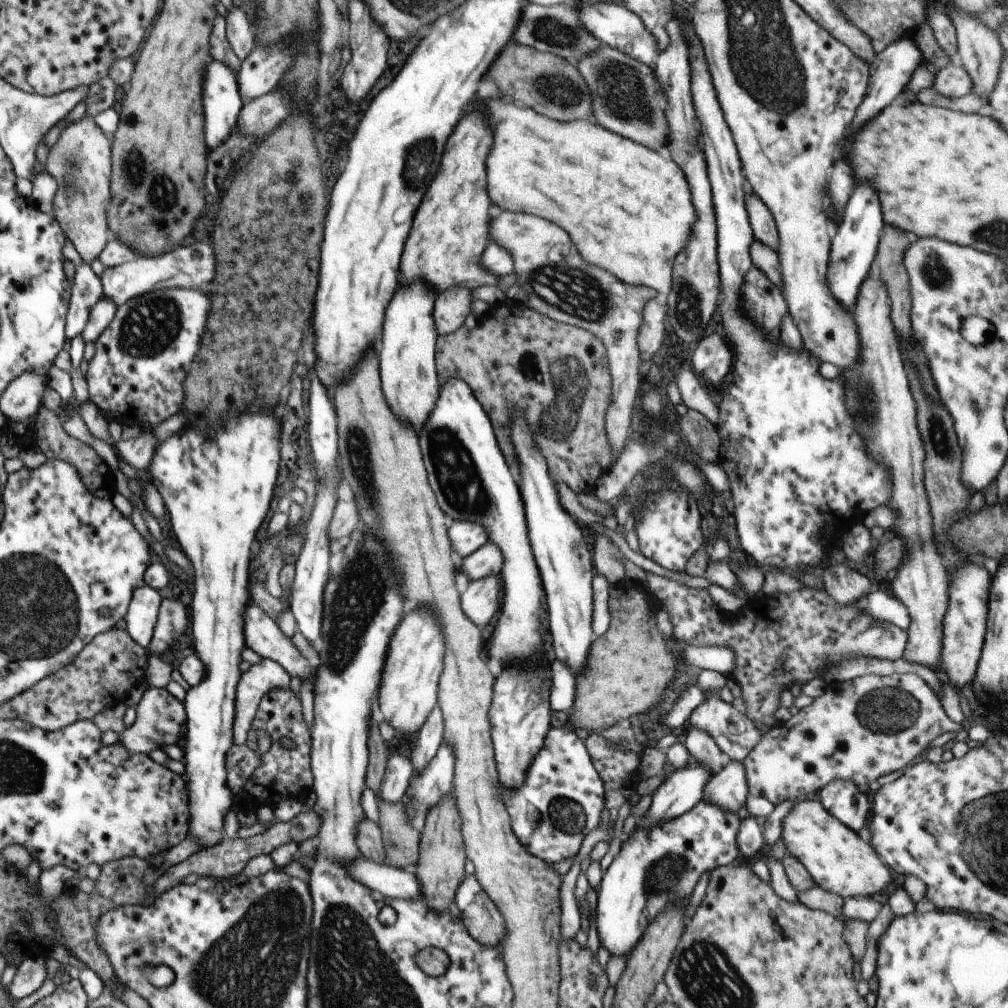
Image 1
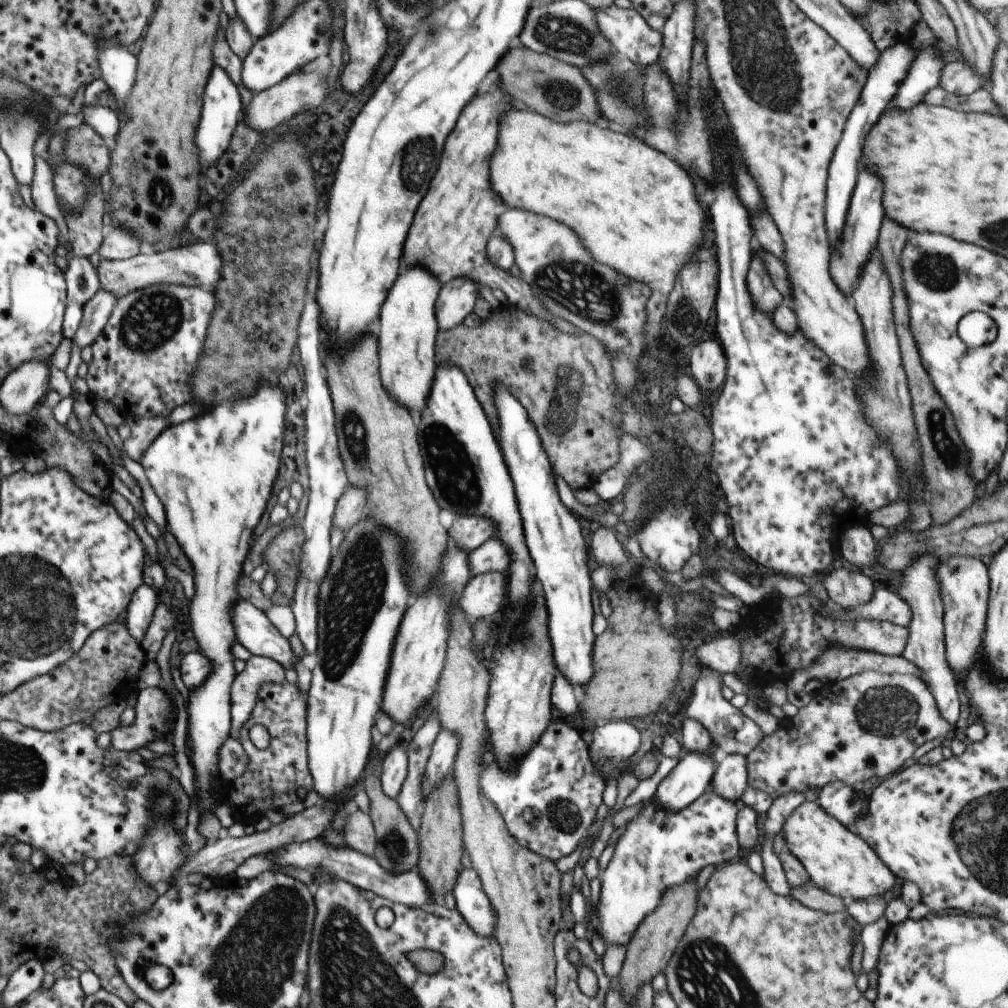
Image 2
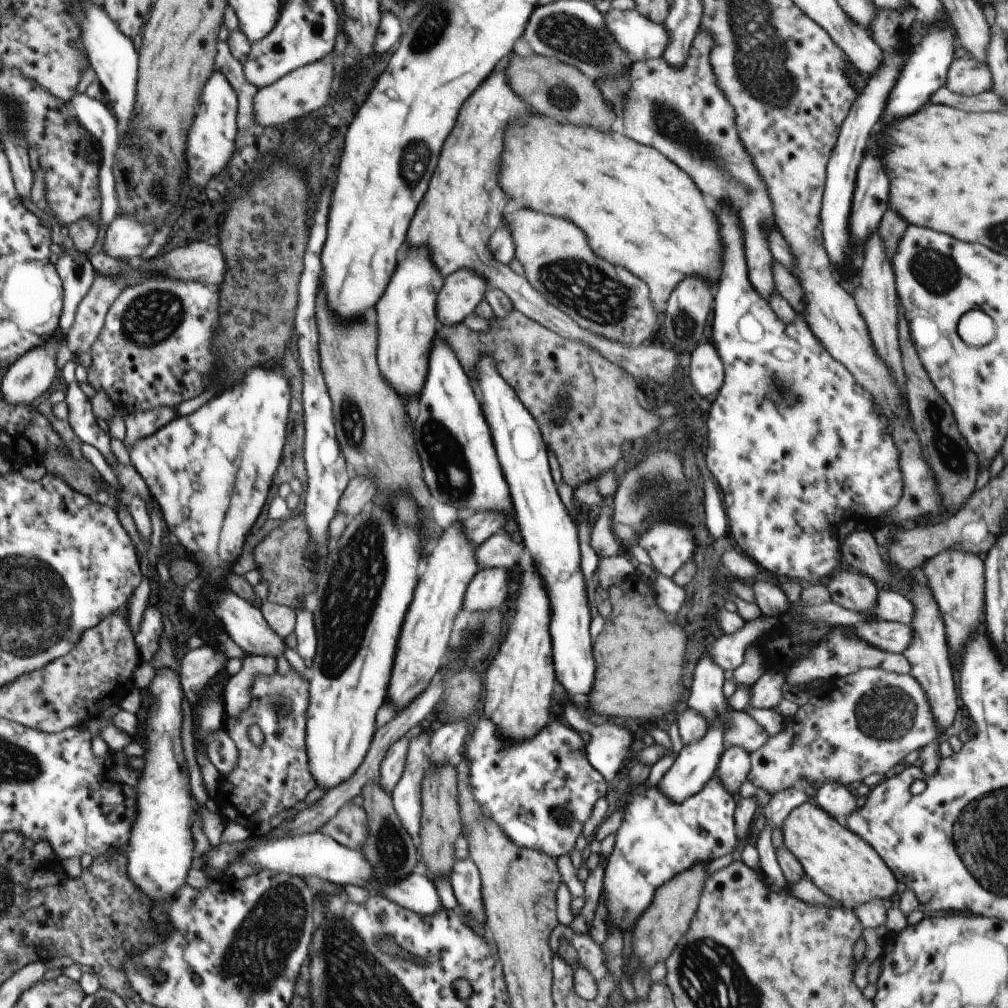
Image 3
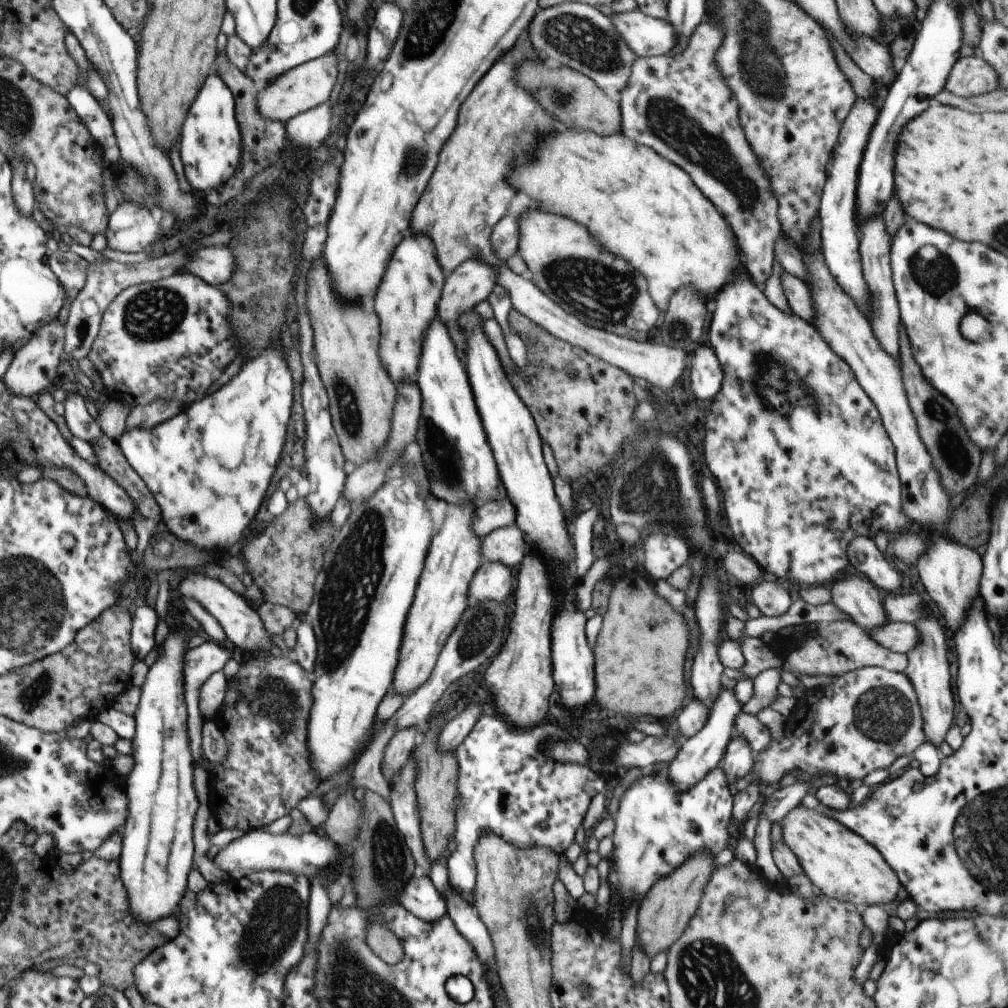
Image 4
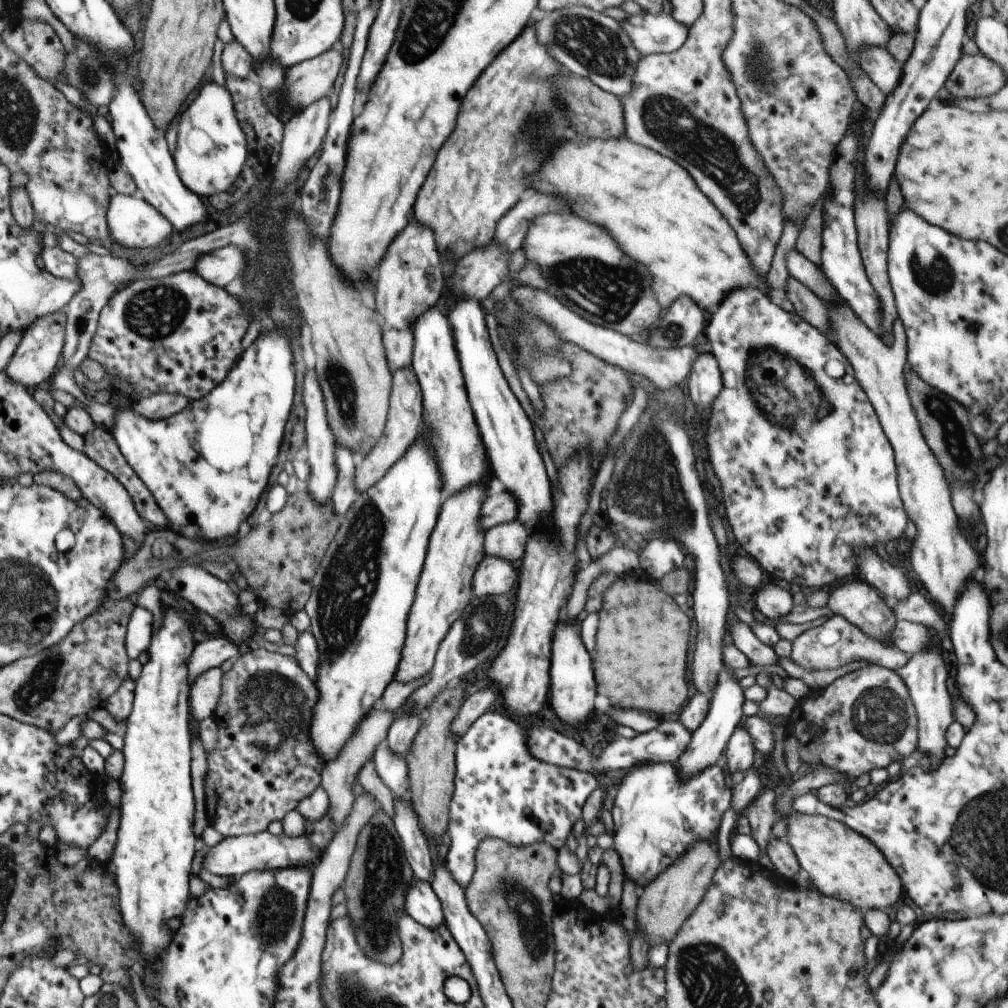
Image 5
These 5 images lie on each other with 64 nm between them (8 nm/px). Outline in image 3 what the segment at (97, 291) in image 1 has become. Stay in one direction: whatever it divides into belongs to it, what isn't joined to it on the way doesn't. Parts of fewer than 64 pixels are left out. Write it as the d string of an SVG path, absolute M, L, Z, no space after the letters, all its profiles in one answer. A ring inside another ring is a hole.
M67 247L65 255L56 262L56 272L66 286L66 303L59 325L62 335L65 336L74 323L78 304L92 287L96 271L84 253Z

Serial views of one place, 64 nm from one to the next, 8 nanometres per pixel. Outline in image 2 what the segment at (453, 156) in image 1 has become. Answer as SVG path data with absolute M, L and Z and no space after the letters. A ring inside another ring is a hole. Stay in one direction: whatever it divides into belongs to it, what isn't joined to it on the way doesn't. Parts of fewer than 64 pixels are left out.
M500 84L466 104L456 128L446 140L440 168L432 180L432 186L418 206L406 238L404 256L408 264L424 264L442 285L455 277L465 277L480 288L491 291L499 289L505 295L508 305L548 320L560 332L572 334L578 330L575 325L556 318L553 312L550 314L542 304L544 301L534 296L532 288L522 278L511 276L509 271L495 266L487 256L488 240L498 230L499 214L504 207L501 197L492 190L490 184L490 158L498 146L500 118L508 110L512 110L512 104L506 100L506 92Z

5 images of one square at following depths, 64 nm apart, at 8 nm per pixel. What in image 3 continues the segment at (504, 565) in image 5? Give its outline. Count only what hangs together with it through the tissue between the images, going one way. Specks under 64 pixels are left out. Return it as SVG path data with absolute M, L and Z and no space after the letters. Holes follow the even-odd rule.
M491 567L480 569L468 584L463 609L468 612L488 611L502 608L510 588L510 578L506 569Z

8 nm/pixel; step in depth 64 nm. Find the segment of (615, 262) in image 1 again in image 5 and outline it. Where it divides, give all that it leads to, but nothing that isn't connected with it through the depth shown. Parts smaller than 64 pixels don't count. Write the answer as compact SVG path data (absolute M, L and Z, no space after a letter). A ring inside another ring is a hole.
M576 133L574 138L568 140L552 150L550 160L546 160L540 170L532 172L530 188L544 194L560 194L568 202L567 210L570 213L588 220L590 224L604 224L604 228L608 228L608 232L616 236L616 242L620 244L620 248L624 248L628 256L642 264L648 264L648 270L652 274L652 292L656 292L654 296L660 308L668 310L674 300L678 300L680 296L688 296L702 310L708 310L712 306L715 309L729 292L736 290L736 286L768 286L766 275L760 276L752 268L752 262L748 260L732 226L698 188L685 168L651 148L628 140L625 135L602 139L579 136Z

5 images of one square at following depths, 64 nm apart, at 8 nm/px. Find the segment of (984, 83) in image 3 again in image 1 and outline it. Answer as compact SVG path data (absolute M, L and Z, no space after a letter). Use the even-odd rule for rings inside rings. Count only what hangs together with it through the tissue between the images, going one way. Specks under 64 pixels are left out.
M947 65L935 74L933 89L946 98L960 98L972 93L974 82L963 66Z

